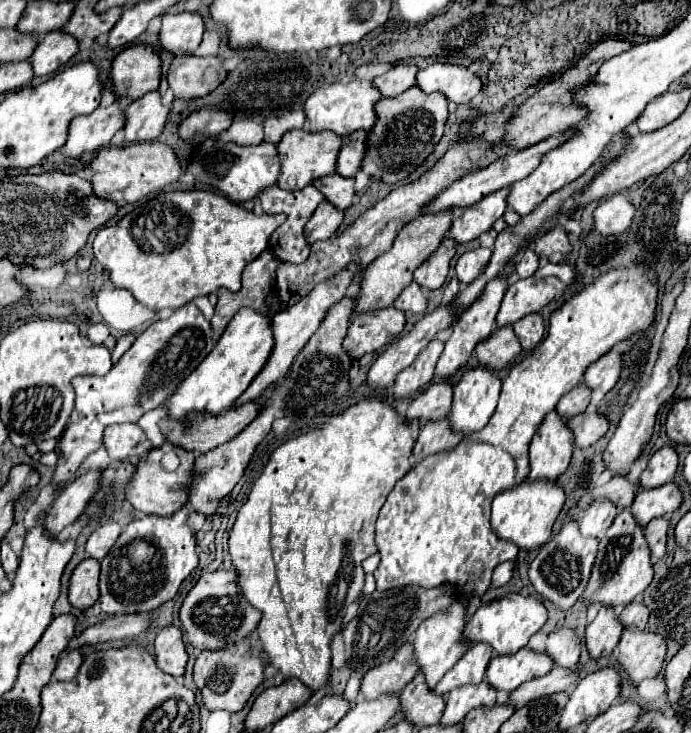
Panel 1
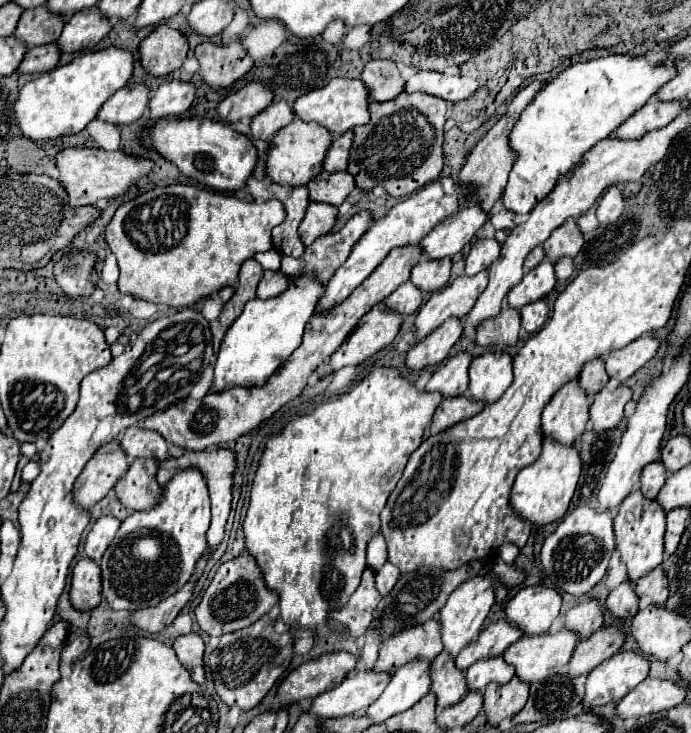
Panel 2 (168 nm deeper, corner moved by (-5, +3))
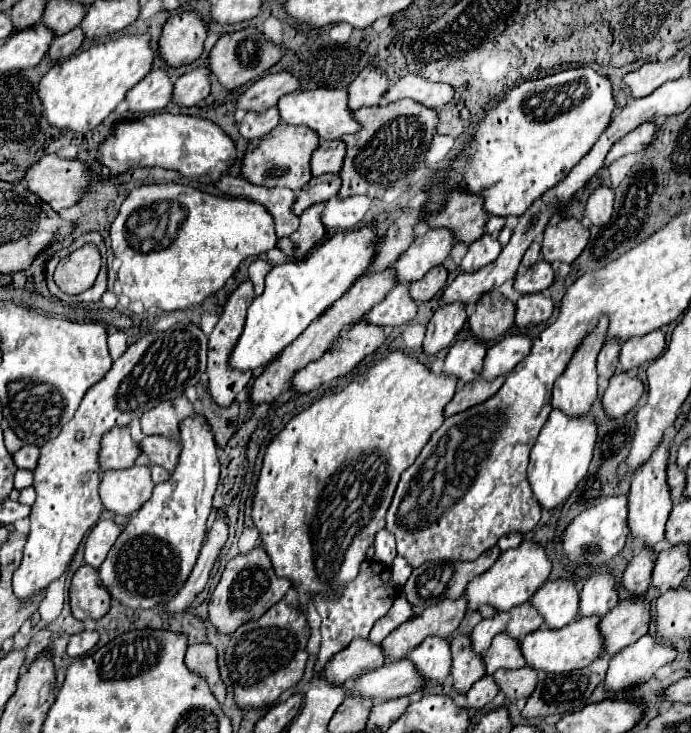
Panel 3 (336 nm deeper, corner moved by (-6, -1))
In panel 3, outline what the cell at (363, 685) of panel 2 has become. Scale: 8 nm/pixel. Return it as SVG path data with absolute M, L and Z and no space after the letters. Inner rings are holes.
M402 658L400 662L388 662L372 672L362 674L352 688L352 694L368 696L384 702L384 700L416 694L426 686L428 682L420 678L412 662L408 662L408 658Z

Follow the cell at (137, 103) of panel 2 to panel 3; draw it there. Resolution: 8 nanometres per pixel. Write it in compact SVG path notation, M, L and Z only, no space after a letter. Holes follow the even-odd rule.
M152 70L142 82L138 82L128 94L126 104L134 116L160 112L172 98L174 84L166 70Z

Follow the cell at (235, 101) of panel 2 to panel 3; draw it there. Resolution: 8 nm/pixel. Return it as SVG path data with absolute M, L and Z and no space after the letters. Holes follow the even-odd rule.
M278 72L268 74L260 80L256 80L238 100L238 108L250 112L250 110L266 110L276 106L276 102L290 92L296 92L300 88L300 80L290 72Z

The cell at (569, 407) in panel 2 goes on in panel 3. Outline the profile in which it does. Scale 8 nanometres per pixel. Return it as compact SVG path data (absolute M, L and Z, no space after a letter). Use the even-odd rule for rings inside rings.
M600 316L600 322L598 322L598 330L592 330L592 334L586 334L580 342L580 346L576 348L576 354L572 356L572 360L568 362L564 374L556 380L554 384L554 398L552 398L552 406L554 408L560 408L564 414L570 414L570 416L582 416L582 414L588 414L592 402L596 400L596 390L598 390L598 374L596 374L596 356L606 340L606 330L608 330L608 318Z

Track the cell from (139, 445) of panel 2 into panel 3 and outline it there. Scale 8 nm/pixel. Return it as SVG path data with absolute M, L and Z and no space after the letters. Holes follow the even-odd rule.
M146 436L140 442L140 448L150 458L152 464L164 466L172 474L172 470L176 468L178 456L180 456L180 442L162 438L162 436Z

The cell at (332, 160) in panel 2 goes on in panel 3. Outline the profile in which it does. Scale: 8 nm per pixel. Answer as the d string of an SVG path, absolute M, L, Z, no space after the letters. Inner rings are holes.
M324 140L318 144L318 148L312 152L312 162L310 162L310 170L314 176L320 174L338 174L344 162L344 154L346 154L346 146L340 140Z

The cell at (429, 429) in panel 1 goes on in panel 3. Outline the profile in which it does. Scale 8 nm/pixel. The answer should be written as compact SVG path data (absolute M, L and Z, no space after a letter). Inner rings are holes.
M478 376L476 382L468 382L468 386L458 388L454 398L446 406L446 416L452 416L456 412L464 412L470 406L476 406L478 402L488 400L492 394L496 394L500 390L504 380L506 378L494 378L494 382L484 382L484 378Z

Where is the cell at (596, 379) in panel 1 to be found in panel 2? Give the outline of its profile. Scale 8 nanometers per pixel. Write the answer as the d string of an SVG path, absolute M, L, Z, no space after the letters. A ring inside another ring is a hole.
M645 334L633 340L631 344L627 344L625 348L615 350L605 360L605 370L609 378L623 384L627 378L631 378L643 364L647 364L655 356L657 348L659 348L659 340L653 334Z

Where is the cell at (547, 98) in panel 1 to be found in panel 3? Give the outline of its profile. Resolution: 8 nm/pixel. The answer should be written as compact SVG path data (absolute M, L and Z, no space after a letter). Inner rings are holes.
M456 190L440 212L432 212L426 218L430 228L448 228L454 232L458 244L470 244L484 234L488 212L482 198Z

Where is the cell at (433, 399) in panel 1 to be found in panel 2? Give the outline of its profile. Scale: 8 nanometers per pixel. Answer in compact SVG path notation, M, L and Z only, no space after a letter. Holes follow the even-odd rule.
M459 352L457 356L449 358L443 366L435 370L431 380L425 386L425 392L441 392L443 398L463 396L467 392L467 368L471 364L471 354Z

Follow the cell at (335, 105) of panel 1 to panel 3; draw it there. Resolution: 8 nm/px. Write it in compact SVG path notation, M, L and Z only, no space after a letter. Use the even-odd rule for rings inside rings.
M316 88L316 90L300 90L292 92L288 96L282 96L276 104L280 112L280 120L286 124L302 124L312 130L316 130L320 140L338 140L344 134L356 134L360 130L360 124L352 118L352 112L348 110L348 94L346 90L328 90L328 88Z

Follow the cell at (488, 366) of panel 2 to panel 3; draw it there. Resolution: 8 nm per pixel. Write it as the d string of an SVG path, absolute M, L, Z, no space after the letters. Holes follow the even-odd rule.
M504 334L500 342L488 348L482 376L486 380L494 380L496 376L510 374L524 356L530 354L532 338L528 334Z

